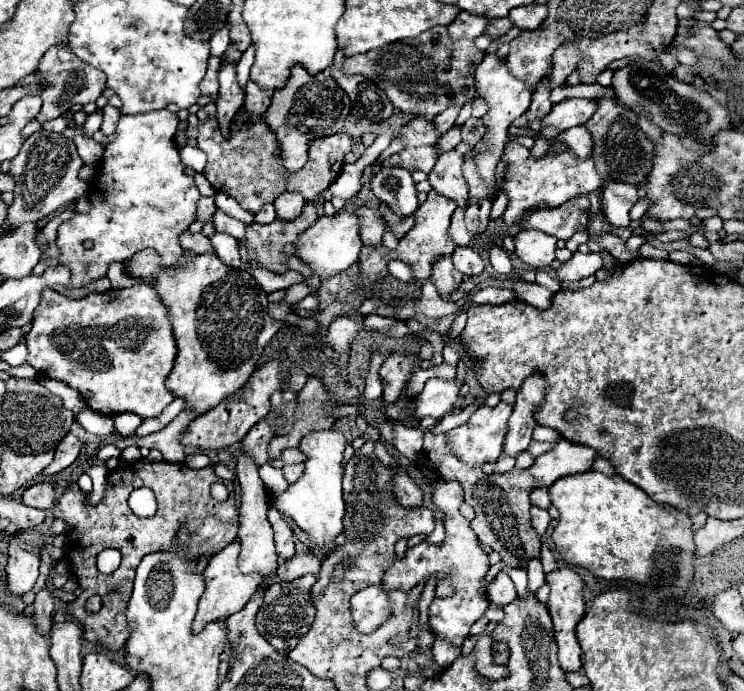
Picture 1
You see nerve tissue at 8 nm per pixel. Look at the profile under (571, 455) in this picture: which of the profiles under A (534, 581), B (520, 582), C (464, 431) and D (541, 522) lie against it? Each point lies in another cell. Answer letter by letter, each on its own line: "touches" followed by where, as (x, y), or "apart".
A: touches (529, 560)
B: touches (516, 567)
C: touches (457, 454)
D: touches (531, 524)

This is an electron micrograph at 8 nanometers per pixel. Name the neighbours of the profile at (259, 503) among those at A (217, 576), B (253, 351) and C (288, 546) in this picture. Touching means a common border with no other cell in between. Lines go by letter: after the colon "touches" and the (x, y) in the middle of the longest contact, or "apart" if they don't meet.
A: touches (238, 563)
B: apart
C: touches (272, 532)

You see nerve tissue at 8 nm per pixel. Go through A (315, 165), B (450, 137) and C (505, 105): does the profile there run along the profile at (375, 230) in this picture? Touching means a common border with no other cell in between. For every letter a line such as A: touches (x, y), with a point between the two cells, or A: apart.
A: apart
B: apart
C: apart

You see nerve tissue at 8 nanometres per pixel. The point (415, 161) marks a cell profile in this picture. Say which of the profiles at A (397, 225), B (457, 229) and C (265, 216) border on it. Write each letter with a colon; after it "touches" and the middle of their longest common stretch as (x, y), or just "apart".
A: apart
B: apart
C: apart

